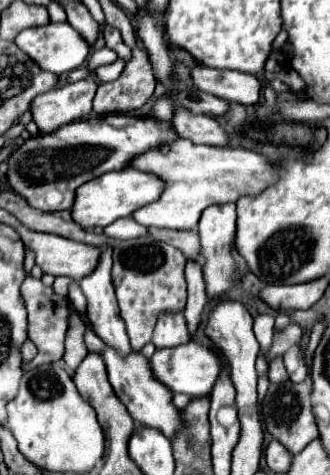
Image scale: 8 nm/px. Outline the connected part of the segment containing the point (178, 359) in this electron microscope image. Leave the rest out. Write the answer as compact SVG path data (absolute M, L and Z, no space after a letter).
M189 341L185 345L171 347L171 349L157 349L153 357L149 359L149 363L151 363L151 371L155 379L159 379L169 391L185 393L191 397L209 395L219 375L219 357L197 341Z

